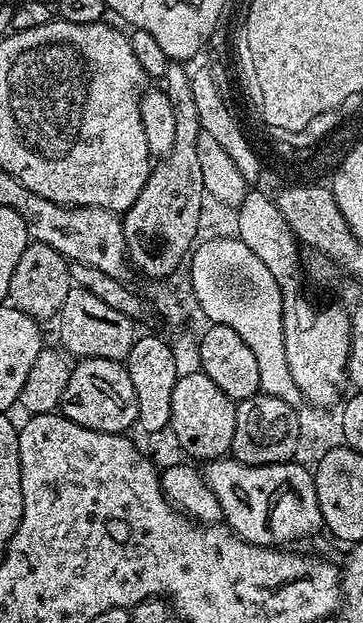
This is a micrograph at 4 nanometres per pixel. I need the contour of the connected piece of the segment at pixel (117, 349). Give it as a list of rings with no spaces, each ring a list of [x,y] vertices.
[[[74,286],[61,306],[57,317],[58,324],[58,343],[64,353],[75,358],[105,358],[123,362],[126,361],[129,350],[133,350],[133,342],[137,339],[136,321],[113,310],[113,306],[101,302],[97,294],[89,294],[89,290]]]

